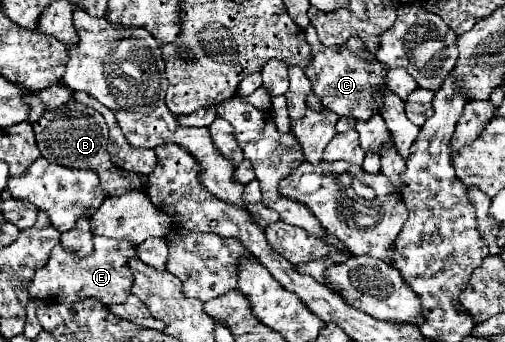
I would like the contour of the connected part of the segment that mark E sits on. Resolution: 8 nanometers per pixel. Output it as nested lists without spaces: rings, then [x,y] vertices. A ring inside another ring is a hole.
[[[96,235],[93,238],[93,254],[79,258],[71,250],[65,250],[61,244],[53,248],[51,258],[45,268],[39,268],[35,272],[35,278],[31,282],[29,294],[31,298],[41,298],[49,302],[79,302],[85,298],[95,298],[103,302],[105,306],[113,304],[125,304],[131,288],[131,270],[129,270],[129,258],[137,256],[137,244],[129,238],[111,240],[105,236]]]

